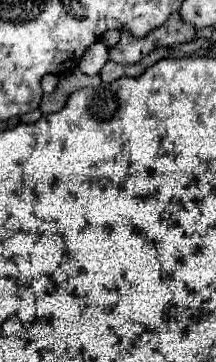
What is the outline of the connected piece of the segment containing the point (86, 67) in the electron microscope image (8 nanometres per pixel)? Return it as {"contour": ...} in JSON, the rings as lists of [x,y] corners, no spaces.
{"contour":[[[98,40],[90,48],[86,48],[86,52],[83,53],[79,62],[81,72],[88,76],[96,76],[96,74],[100,74],[106,60],[108,60],[108,48],[104,46],[102,40]]]}

